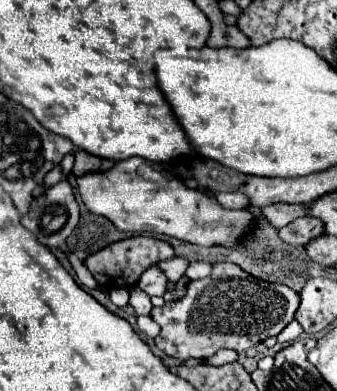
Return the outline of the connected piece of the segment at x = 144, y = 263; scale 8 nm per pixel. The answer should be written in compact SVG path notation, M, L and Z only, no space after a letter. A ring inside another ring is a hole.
M139 235L139 237L129 237L123 241L117 241L97 253L93 253L91 257L85 259L85 267L91 271L91 275L105 285L107 289L115 289L115 287L133 287L139 281L139 275L153 263L165 261L165 259L173 259L175 251L169 243L147 237L147 235Z

